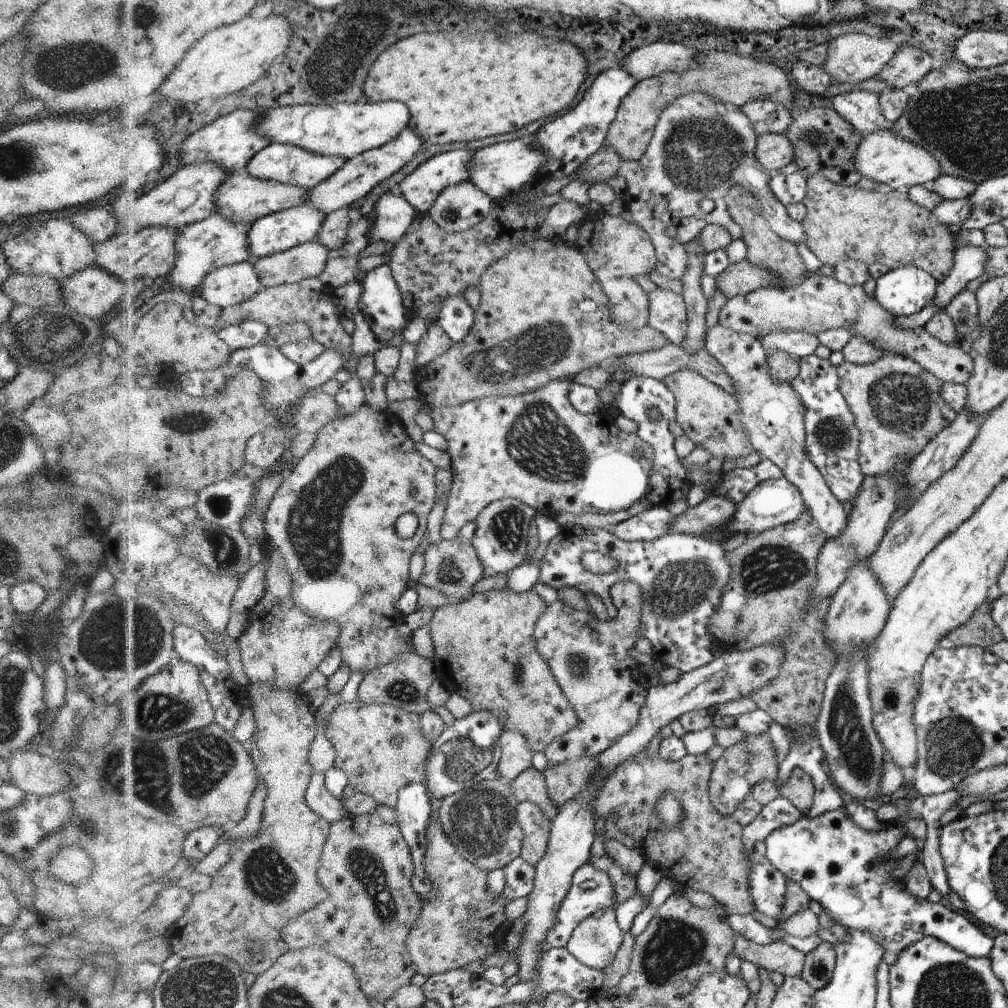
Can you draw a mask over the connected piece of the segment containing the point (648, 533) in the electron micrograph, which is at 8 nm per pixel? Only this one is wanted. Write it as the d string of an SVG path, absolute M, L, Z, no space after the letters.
M651 507L646 511L636 514L616 526L610 531L624 541L650 541L672 533L674 514L666 507Z

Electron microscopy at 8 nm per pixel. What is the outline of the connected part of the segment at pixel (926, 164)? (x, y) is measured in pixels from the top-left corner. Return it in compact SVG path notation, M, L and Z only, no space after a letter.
M888 127L864 135L863 140L858 144L854 162L856 162L856 168L858 168L861 178L869 178L880 185L886 184L896 191L902 186L915 187L931 183L938 180L943 174L939 160L932 153L922 145L912 144L910 140L898 136Z

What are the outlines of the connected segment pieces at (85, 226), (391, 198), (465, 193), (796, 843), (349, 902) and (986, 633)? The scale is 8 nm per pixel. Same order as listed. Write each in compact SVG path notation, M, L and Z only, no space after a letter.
M106 205L102 210L86 210L70 216L70 220L78 230L82 230L94 245L107 242L116 235L118 220L112 214L112 208Z
M397 191L380 196L373 207L373 241L396 245L417 216L415 209Z
M465 181L443 191L427 215L444 232L462 233L487 219L493 207L490 196Z
M843 809L832 810L825 814L820 814L816 818L806 817L796 820L794 824L786 824L778 830L772 830L766 838L766 857L768 861L779 872L786 876L787 880L796 882L812 900L816 900L824 909L824 912L845 929L854 928L854 930L870 930L875 934L884 946L884 962L892 966L899 959L899 956L906 948L926 939L927 936L934 936L938 940L946 942L952 948L964 952L972 958L988 957L988 952L995 946L993 934L986 934L982 926L976 926L970 922L964 914L952 912L940 903L920 900L904 888L904 881L894 880L892 872L896 868L896 859L884 860L886 854L890 854L901 839L905 832L894 822L881 823L880 832L868 832L860 826L856 826Z
M377 813L349 815L345 820L332 824L332 835L324 850L319 871L320 884L330 892L330 899L292 920L284 928L284 940L292 949L326 947L353 966L371 1000L383 1002L392 999L401 987L411 984L410 979L417 974L407 949L408 936L422 915L422 900L411 885L414 871L410 846L402 838L398 826L384 822Z
M985 603L963 627L956 628L947 637L956 647L976 646L988 649L1003 641L1002 630L991 616L991 604Z

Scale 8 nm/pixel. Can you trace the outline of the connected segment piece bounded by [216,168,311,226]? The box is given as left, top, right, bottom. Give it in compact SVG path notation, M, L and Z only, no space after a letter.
M242 168L232 174L231 178L220 188L217 194L216 212L226 216L232 222L244 222L252 226L266 216L303 206L308 202L310 195L310 189L304 186L257 178L249 172L248 168Z

